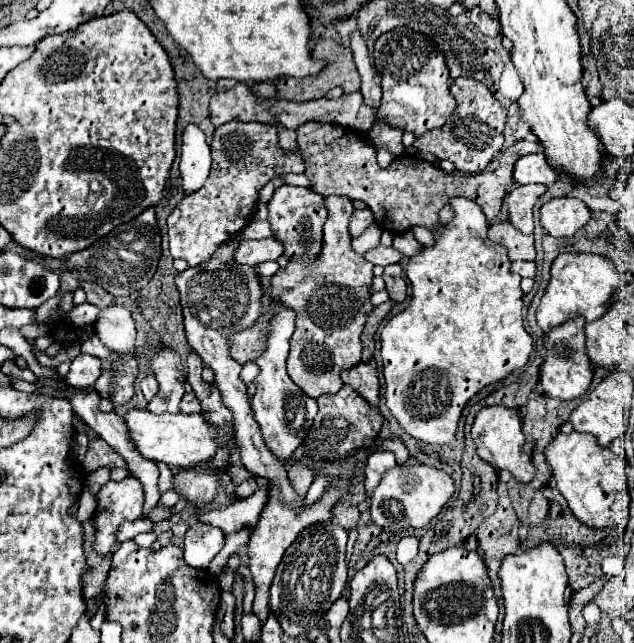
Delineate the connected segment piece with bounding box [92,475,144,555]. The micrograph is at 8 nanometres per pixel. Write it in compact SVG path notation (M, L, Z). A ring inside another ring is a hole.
M128 475L124 481L108 481L96 493L96 511L92 515L96 527L94 551L100 555L110 553L116 531L122 521L134 521L142 515L142 485Z

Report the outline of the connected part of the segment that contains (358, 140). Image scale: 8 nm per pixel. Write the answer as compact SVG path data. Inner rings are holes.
M308 121L296 129L296 141L306 159L306 177L312 181L312 189L324 197L346 195L350 199L360 199L374 213L374 221L382 229L412 229L416 225L430 231L440 229L438 211L450 197L468 197L478 203L484 211L488 223L500 213L502 199L506 195L506 185L512 181L514 163L528 153L538 153L540 145L536 141L516 141L512 147L502 151L494 165L486 171L474 173L446 173L440 167L420 161L418 157L400 155L388 167L380 167L376 161L374 145L356 129L346 129L334 123Z

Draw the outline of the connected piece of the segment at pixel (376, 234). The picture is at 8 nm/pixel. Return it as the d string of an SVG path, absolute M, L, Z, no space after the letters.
M372 223L360 237L356 237L352 241L352 247L356 247L356 251L360 251L360 255L364 255L368 249L374 249L380 245L380 235L382 235L382 229Z

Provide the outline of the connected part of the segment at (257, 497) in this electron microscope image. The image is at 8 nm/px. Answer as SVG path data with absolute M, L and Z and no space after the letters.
M262 485L252 497L234 501L228 507L202 511L202 513L194 515L194 519L222 529L224 535L240 531L242 527L254 529L254 525L258 523L258 517L262 513L262 505L266 503L266 497L268 497L268 485Z

